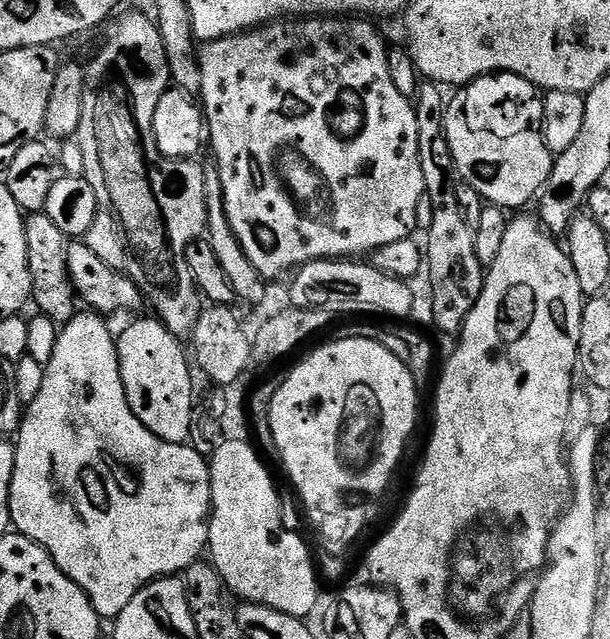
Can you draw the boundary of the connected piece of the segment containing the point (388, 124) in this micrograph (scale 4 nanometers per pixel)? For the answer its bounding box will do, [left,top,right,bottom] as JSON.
[200,16,426,280]

